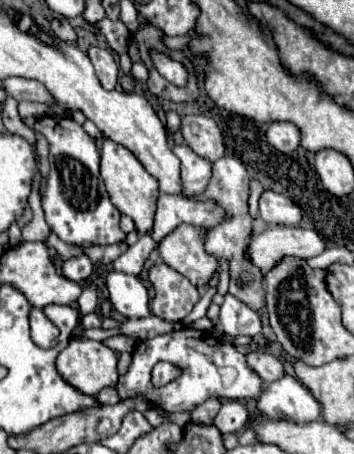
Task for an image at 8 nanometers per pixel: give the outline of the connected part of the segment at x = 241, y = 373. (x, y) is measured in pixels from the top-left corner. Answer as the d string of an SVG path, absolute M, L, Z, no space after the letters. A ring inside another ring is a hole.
M180 328L168 334L160 334L156 338L144 340L136 344L132 354L132 362L126 374L120 376L116 390L122 398L132 398L142 394L154 406L160 406L168 412L190 410L202 404L208 396L218 396L222 400L256 400L264 390L264 380L246 364L246 356L240 354L234 346L218 342L208 332L200 332L194 328ZM156 362L172 362L186 364L184 374L164 386L152 384L152 368Z

